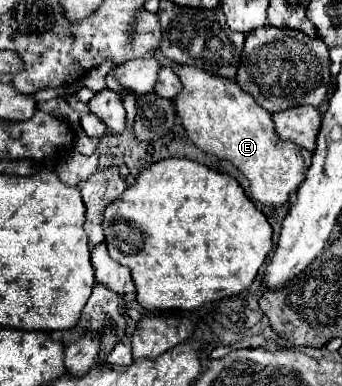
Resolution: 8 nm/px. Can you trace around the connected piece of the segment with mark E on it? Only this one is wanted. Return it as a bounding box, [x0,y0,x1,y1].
[173,65,305,207]

